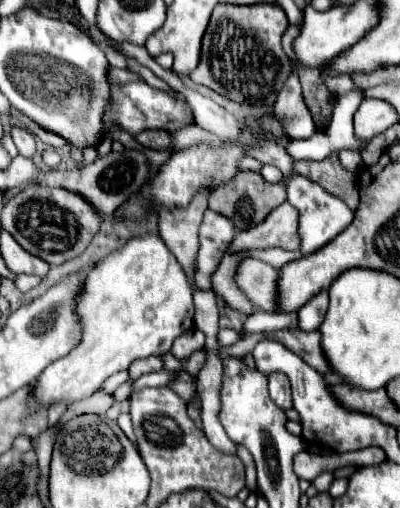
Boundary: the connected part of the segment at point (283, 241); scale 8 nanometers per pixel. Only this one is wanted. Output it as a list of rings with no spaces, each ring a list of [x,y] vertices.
[[[288,202],[270,212],[270,216],[262,224],[238,232],[230,250],[248,252],[272,246],[284,250],[298,250],[298,212],[294,212],[294,208],[290,208]]]

